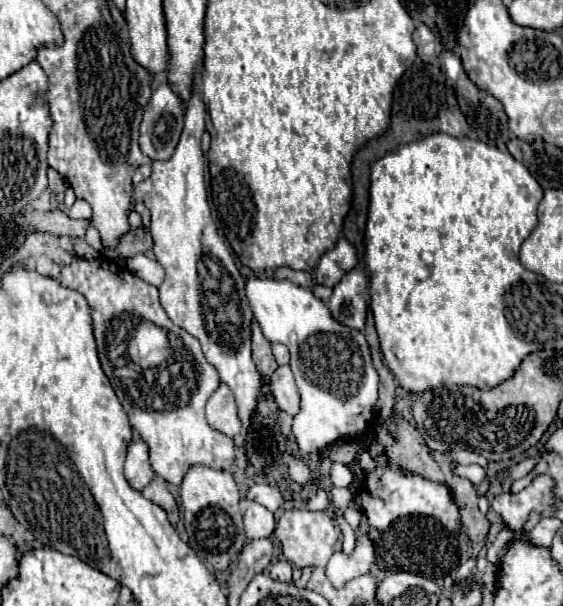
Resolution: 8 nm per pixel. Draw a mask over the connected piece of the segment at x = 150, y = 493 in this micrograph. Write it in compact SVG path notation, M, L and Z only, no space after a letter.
M150 481L150 485L142 491L142 495L146 497L146 499L150 499L152 503L156 503L156 505L160 505L166 513L168 513L168 519L170 519L170 523L176 527L176 523L178 523L178 519L180 519L180 513L178 513L178 505L176 505L176 501L174 501L174 497L170 495L170 491L166 489L166 485L162 483L162 481Z

